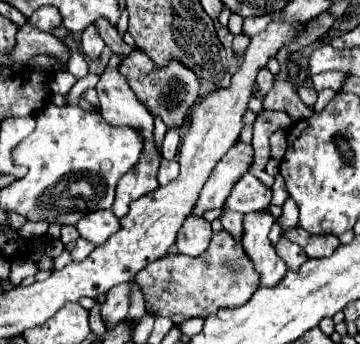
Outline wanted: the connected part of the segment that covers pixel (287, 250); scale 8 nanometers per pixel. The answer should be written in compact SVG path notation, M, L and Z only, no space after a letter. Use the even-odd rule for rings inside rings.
M283 236L279 238L275 250L277 250L279 258L287 264L287 268L289 268L289 270L295 270L295 272L297 272L297 268L301 268L301 264L303 264L305 260L309 260L309 258L305 256L305 252L303 252L301 246L293 244L291 240L285 240Z

